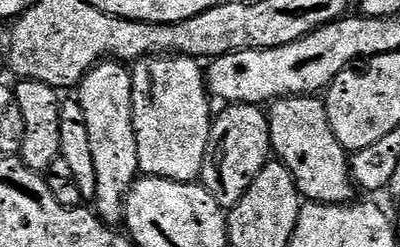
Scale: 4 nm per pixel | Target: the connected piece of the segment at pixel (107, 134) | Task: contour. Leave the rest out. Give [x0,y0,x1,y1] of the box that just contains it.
[76,59,140,227]

